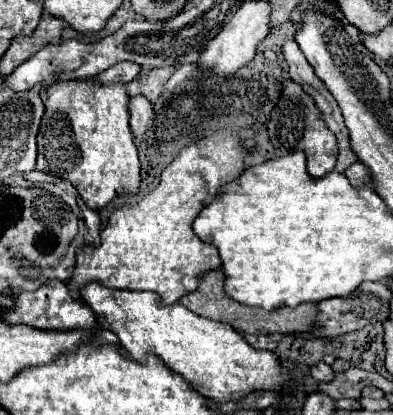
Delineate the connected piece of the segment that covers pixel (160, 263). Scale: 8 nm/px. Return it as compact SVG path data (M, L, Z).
M232 130L214 132L210 138L186 146L180 156L166 166L156 190L138 198L134 206L114 210L108 226L100 232L100 244L84 246L84 254L76 254L74 274L66 282L72 298L82 302L80 288L88 282L102 282L118 290L158 292L160 304L164 306L194 292L198 288L198 276L208 270L218 270L222 262L218 250L194 234L192 222L200 210L214 200L220 186L244 172L244 158L248 154Z

